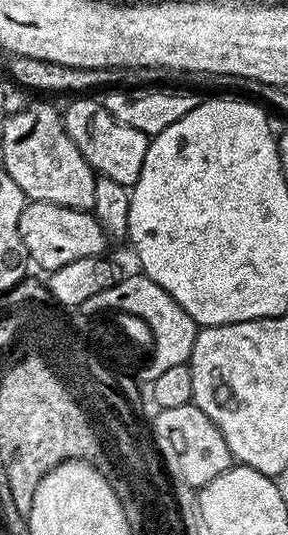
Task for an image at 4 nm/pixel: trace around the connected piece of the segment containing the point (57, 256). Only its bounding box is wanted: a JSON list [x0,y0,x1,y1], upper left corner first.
[20,200,108,274]

